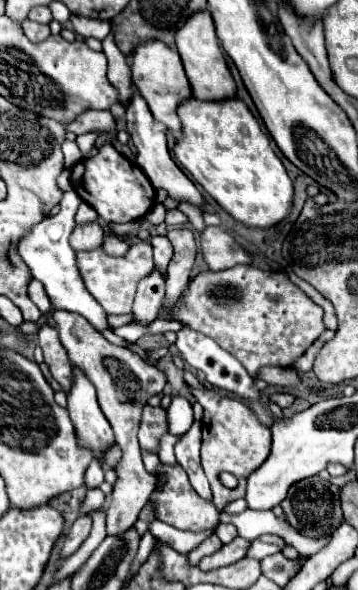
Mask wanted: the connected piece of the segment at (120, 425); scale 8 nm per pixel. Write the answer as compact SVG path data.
M57 311L55 323L57 323L59 339L69 353L69 359L73 361L73 365L87 371L89 381L95 385L99 407L113 427L115 443L123 451L121 461L115 465L115 473L119 469L121 475L127 479L143 479L147 475L147 471L143 467L139 441L137 441L139 417L141 417L141 409L147 403L147 399L153 395L159 395L163 391L163 387L167 383L167 375L163 371L159 371L157 367L147 365L133 351L109 343L85 317L79 317L79 313Z

